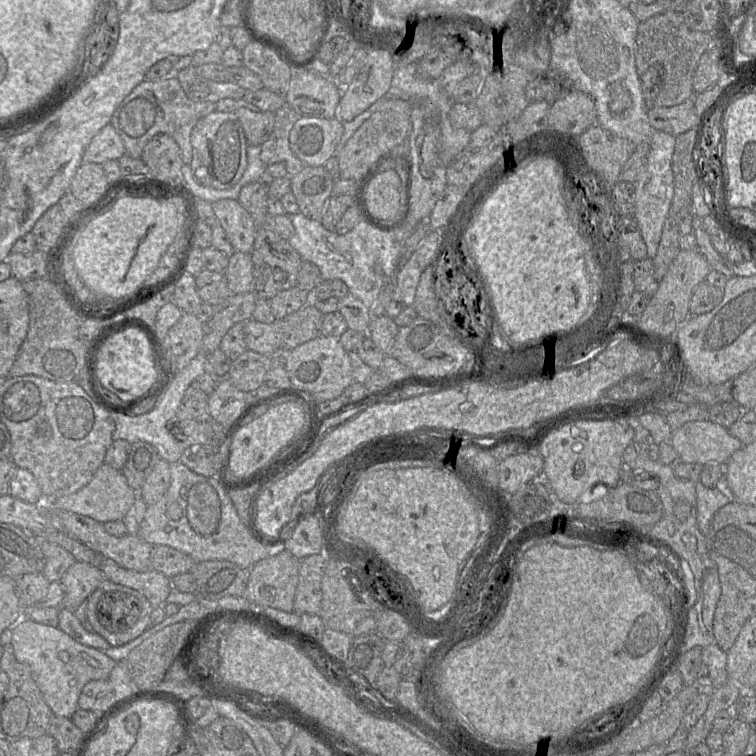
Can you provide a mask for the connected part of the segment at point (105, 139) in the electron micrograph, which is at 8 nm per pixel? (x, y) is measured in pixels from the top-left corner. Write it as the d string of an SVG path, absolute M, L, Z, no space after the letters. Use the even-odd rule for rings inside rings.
M111 124L102 128L84 151L82 164L104 164L108 160L118 160L125 155L125 147Z

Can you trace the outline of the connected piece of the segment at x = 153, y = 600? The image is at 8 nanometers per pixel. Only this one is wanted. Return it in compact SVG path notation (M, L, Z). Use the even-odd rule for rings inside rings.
M99 555L99 569L104 579L140 592L153 607L163 607L172 589L171 579L155 570L136 572L120 567L113 560Z

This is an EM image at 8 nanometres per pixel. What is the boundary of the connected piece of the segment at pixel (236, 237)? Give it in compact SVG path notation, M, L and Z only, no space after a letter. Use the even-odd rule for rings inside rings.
M221 199L212 208L234 251L251 253L256 237L256 223L238 200Z

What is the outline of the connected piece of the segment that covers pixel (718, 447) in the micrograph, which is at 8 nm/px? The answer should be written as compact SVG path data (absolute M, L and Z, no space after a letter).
M710 420L687 422L675 430L669 440L681 462L725 465L743 444L727 428Z

